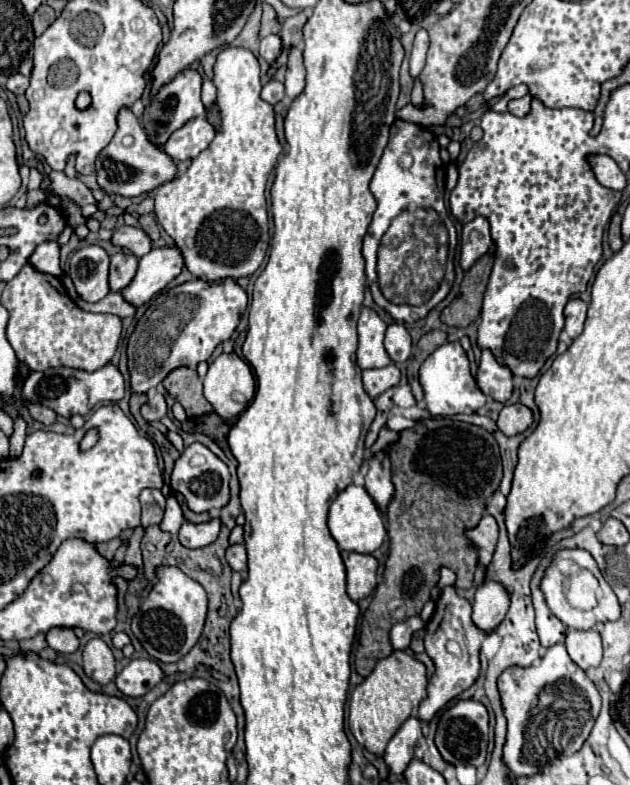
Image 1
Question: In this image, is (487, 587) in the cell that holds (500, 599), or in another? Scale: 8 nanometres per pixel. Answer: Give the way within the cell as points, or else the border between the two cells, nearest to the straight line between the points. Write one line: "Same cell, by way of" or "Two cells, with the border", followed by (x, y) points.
Same cell, by way of (494, 593)

